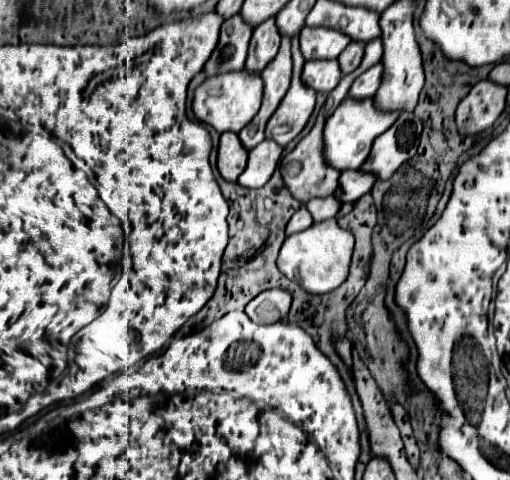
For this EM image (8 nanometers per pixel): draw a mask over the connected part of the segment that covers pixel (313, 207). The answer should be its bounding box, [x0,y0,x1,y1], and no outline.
[307,196,341,222]

